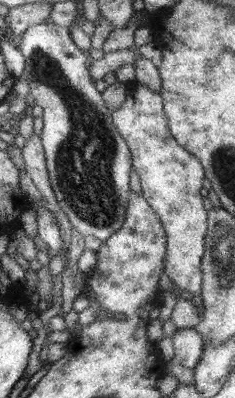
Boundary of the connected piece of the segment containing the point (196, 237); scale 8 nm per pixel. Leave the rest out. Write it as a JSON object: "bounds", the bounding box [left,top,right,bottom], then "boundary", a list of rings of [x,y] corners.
{"bounds":[110,82,208,299],"boundary":[[[139,82],[125,85],[125,100],[110,114],[114,126],[129,147],[135,174],[139,177],[142,197],[150,203],[166,232],[167,278],[177,288],[189,292],[197,299],[202,290],[202,254],[205,220],[208,212],[203,208],[203,198],[199,194],[203,182],[202,164],[179,146],[170,134],[166,123],[165,109],[160,94],[151,92]]]}

